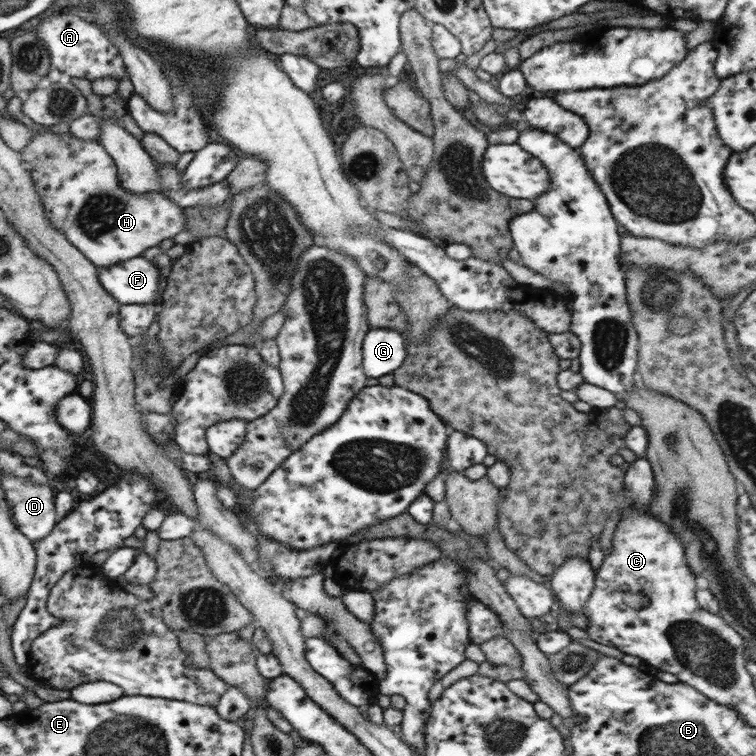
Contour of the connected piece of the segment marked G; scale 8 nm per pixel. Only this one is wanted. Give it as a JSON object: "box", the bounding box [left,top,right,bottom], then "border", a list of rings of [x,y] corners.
{"box":[362,328,406,378],"border":[[[369,328],[362,344],[364,374],[380,378],[394,373],[405,362],[406,342],[402,333],[389,328]]]}

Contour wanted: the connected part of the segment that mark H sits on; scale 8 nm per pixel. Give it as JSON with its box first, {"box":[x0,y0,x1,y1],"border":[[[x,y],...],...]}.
{"box":[20,121,186,268],"border":[[[33,121],[26,123],[31,130],[32,140],[20,151],[21,162],[30,165],[30,175],[34,179],[36,193],[44,205],[44,211],[50,217],[50,223],[66,235],[85,258],[98,268],[110,268],[141,256],[152,246],[158,246],[162,240],[176,236],[186,230],[186,211],[158,192],[132,194],[120,186],[117,166],[99,141],[82,140],[76,136],[61,136],[58,133],[40,131],[41,125]]]}

